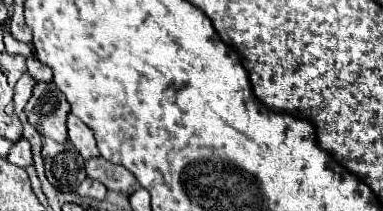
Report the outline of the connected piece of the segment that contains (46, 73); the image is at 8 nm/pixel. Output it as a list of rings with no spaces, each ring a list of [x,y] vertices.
[[[36,56],[28,58],[28,72],[36,82],[50,82],[52,80],[52,70],[46,64],[40,64]]]

